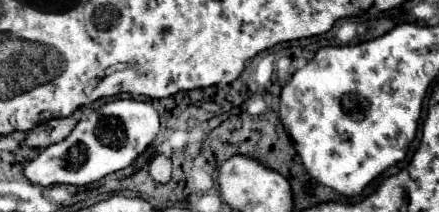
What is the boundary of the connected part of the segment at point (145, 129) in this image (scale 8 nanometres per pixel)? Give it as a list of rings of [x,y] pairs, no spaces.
[[[115,99],[95,109],[87,119],[79,121],[71,135],[43,149],[23,169],[23,175],[41,187],[51,185],[87,185],[101,177],[129,167],[155,139],[159,131],[159,115],[147,101]]]

